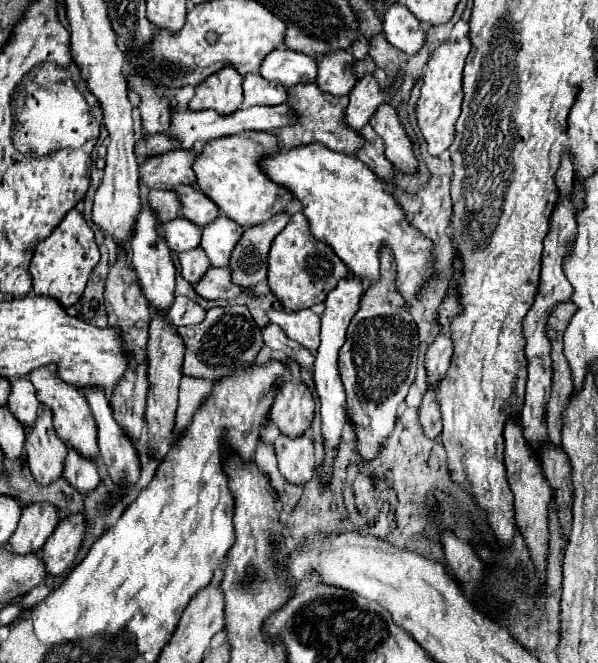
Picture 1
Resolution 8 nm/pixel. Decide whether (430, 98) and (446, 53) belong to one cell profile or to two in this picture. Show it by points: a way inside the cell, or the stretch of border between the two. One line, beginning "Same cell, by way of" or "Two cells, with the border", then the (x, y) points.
Same cell, by way of (434, 82)

